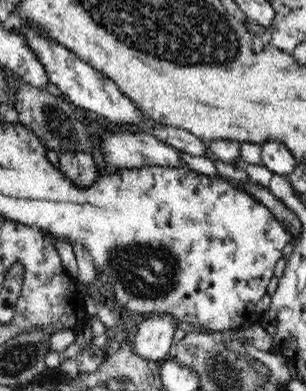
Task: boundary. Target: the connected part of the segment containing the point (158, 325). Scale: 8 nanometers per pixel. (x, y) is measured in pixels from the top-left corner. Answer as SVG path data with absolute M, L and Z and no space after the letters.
M159 314L141 318L134 329L131 346L143 360L161 363L169 355L175 331L177 331L175 316Z

